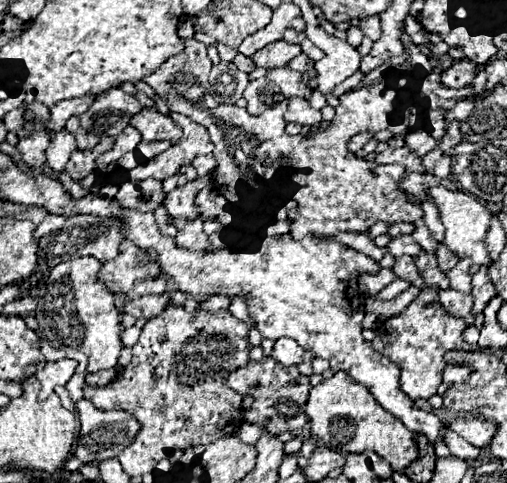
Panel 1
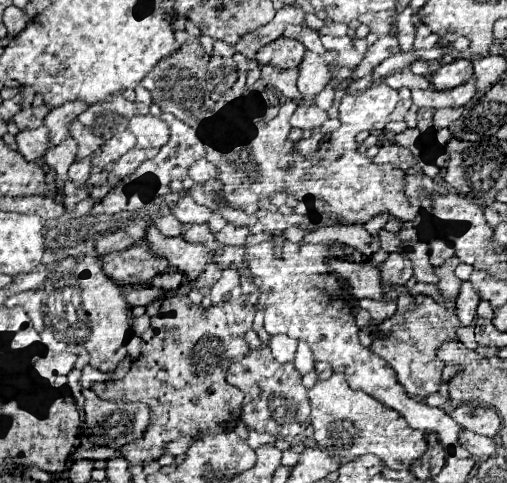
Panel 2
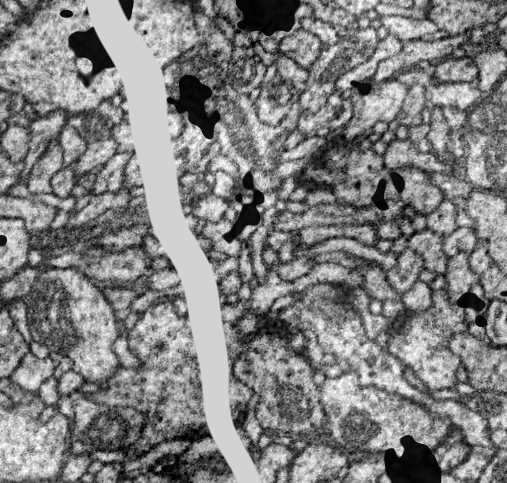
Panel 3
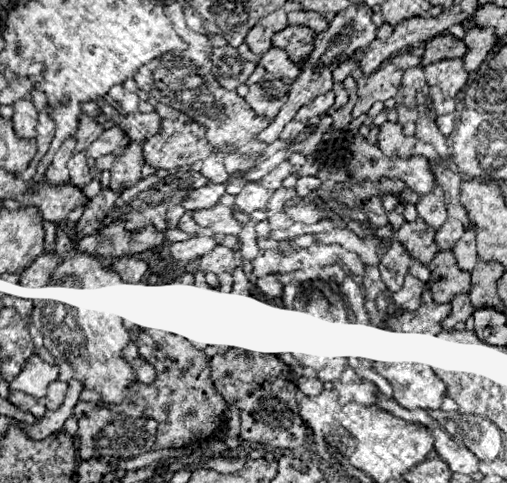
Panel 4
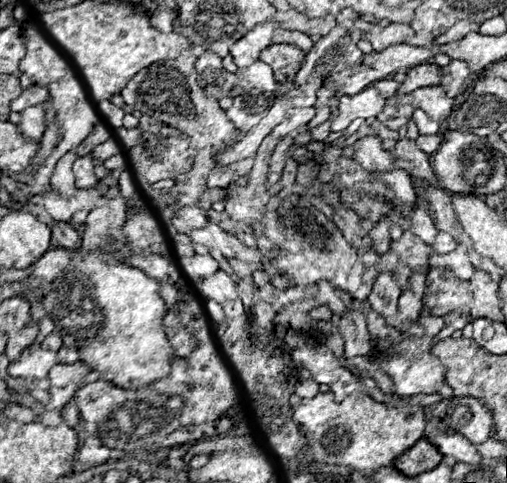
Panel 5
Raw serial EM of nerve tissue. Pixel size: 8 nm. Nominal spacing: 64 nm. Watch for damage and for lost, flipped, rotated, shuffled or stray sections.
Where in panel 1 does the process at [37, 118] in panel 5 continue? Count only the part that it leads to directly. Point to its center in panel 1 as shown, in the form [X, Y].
[32, 149]

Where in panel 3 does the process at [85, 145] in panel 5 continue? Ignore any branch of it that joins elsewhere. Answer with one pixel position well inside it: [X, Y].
[73, 145]

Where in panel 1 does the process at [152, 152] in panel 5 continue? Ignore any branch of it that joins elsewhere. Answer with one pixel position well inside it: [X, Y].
[196, 142]

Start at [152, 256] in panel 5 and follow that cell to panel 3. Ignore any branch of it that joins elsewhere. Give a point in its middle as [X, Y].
[120, 298]

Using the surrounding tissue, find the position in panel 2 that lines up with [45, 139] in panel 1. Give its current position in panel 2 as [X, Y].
[49, 139]

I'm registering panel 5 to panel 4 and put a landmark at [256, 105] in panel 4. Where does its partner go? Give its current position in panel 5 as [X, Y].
[236, 118]

